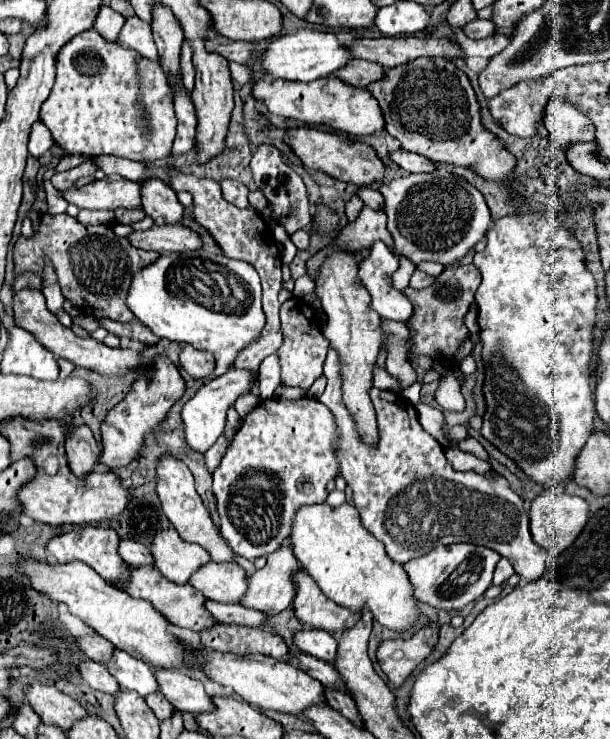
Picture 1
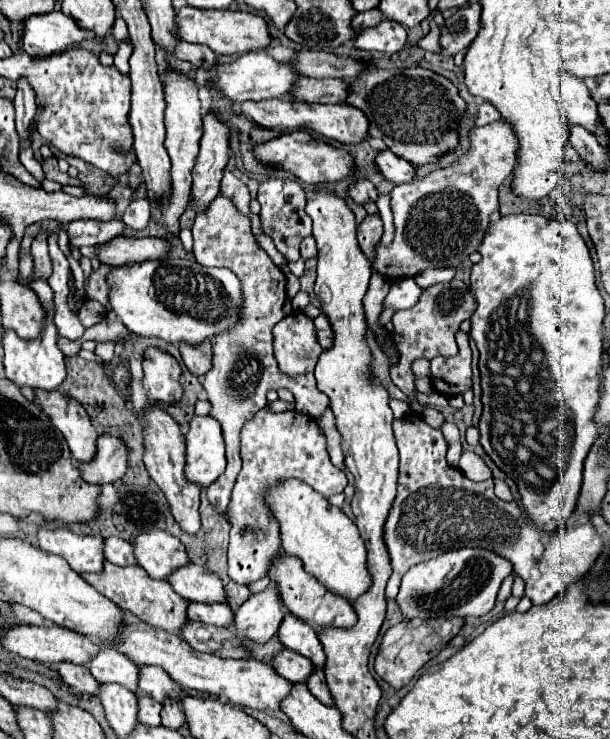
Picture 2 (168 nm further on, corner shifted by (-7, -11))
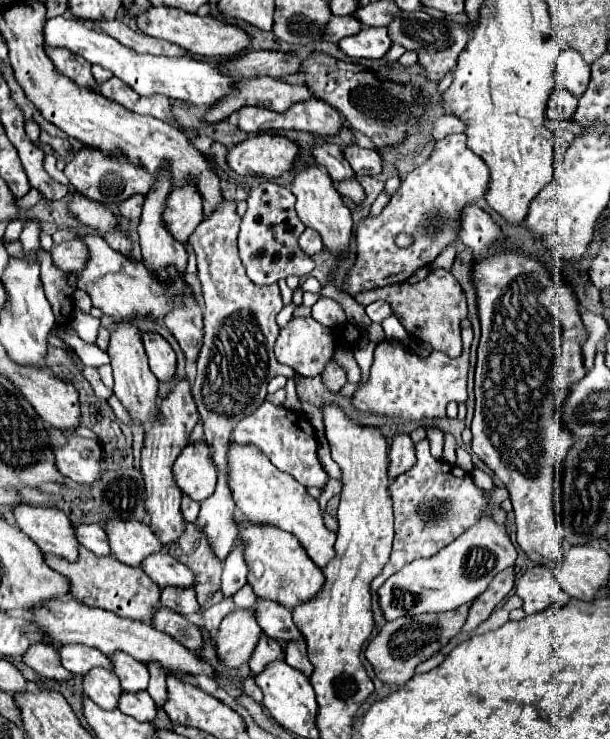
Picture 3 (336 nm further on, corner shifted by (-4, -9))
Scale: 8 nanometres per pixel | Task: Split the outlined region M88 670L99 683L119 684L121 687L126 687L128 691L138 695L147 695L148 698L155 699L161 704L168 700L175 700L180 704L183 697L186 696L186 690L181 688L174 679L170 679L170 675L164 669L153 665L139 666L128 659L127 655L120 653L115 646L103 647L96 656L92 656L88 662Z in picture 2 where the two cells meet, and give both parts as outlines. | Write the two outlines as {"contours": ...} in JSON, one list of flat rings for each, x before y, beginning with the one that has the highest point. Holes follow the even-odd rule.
{"contours":[[[115,646,103,647,96,656,92,656,88,670,99,683,116,683,140,695,140,666,120,653]],[[153,665,140,666,139,692,140,695,147,695,161,704,168,700,175,700,180,704,186,696,186,690,174,679,170,679,170,675,164,669]]]}

